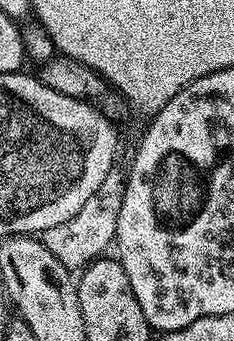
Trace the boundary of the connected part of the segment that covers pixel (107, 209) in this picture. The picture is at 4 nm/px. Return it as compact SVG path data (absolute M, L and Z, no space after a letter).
M112 169L105 181L101 181L101 189L97 189L97 193L93 193L93 197L89 197L89 201L81 205L79 212L69 217L69 221L61 221L61 225L53 225L53 229L42 231L41 238L45 249L49 249L49 253L53 253L53 257L57 257L57 261L61 261L61 265L68 269L82 269L94 259L100 258L106 252L103 250L114 244L124 186L124 176L118 175L118 170Z

